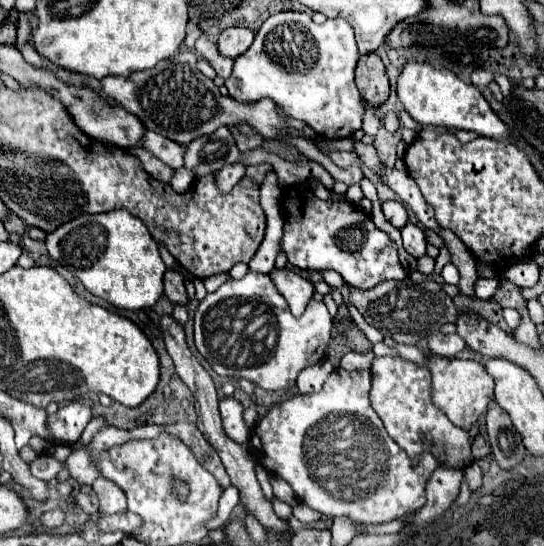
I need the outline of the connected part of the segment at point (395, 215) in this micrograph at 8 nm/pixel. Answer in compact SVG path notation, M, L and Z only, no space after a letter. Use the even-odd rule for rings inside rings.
M394 200L384 202L384 204L382 204L382 212L384 212L384 218L386 218L392 226L396 226L396 228L404 228L404 226L408 224L406 208L404 208L404 204L400 204L400 202L394 202Z

